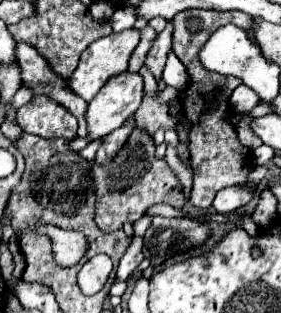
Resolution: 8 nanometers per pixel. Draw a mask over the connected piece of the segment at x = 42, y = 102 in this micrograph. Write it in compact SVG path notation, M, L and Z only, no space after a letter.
M34 96L28 104L16 110L16 122L24 132L42 138L72 140L78 130L76 118L64 106L58 106L58 102L50 102L50 98L44 96Z

